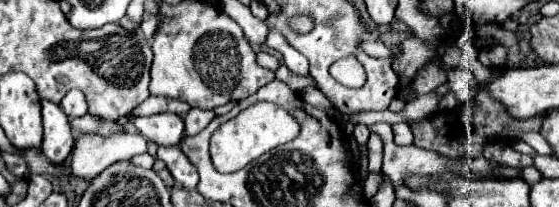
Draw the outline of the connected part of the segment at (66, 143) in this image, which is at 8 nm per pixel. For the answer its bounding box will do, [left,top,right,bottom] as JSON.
[41,99,75,163]

